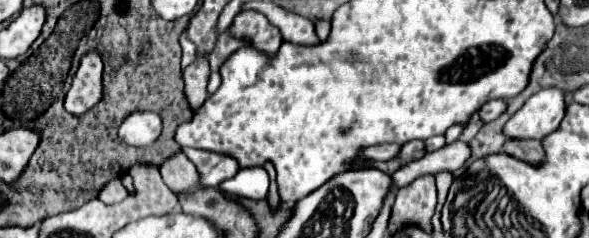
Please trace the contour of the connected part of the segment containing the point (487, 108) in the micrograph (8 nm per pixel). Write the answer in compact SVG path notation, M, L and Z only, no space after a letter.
M491 100L479 108L479 116L483 122L495 120L505 110L505 100Z

